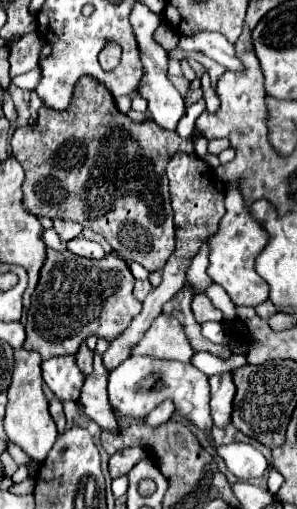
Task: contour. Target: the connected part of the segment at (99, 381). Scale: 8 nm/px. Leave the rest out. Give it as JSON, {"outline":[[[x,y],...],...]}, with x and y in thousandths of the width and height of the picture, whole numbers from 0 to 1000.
{"outline":[[[337,695],[316,699],[316,743],[296,743],[276,758],[263,794],[276,798],[276,806],[343,841],[357,845],[391,845],[391,825],[364,790],[364,766],[357,766],[357,750],[364,750],[364,731],[343,719],[343,703]]]}

